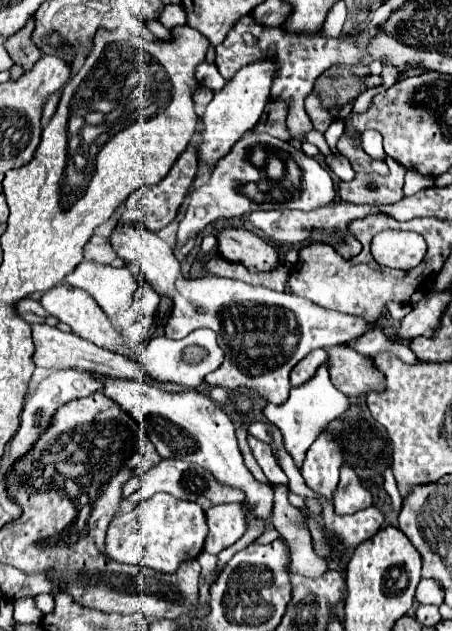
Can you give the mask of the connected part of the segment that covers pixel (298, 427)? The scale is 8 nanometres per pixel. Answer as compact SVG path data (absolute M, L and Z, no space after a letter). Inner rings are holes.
M324 363L316 375L300 385L300 387L292 387L290 397L284 405L272 405L268 403L262 409L262 415L280 429L282 439L284 439L284 449L290 453L290 457L294 459L294 465L300 469L302 467L302 459L306 457L308 447L316 441L316 437L328 427L328 423L336 417L340 417L346 409L350 409L350 397L346 397L342 391L338 391L332 383L324 383L324 379L328 381L328 365Z

